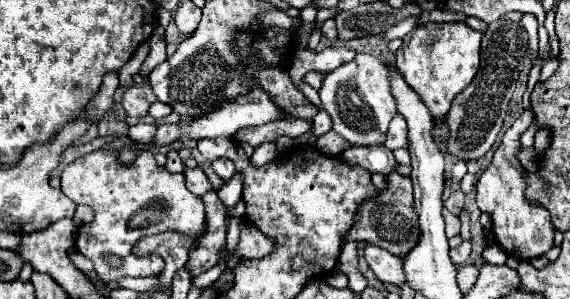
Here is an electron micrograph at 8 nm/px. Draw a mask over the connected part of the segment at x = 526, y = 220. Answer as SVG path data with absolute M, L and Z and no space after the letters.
M526 109L514 125L504 133L502 143L498 145L494 159L490 167L480 175L476 185L476 203L482 213L488 213L492 217L492 235L496 239L496 245L500 245L510 257L530 259L536 255L544 255L554 247L554 225L550 221L550 213L542 209L538 203L530 203L524 197L524 169L520 161L516 159L520 135L526 131L526 127L534 121L532 109Z

